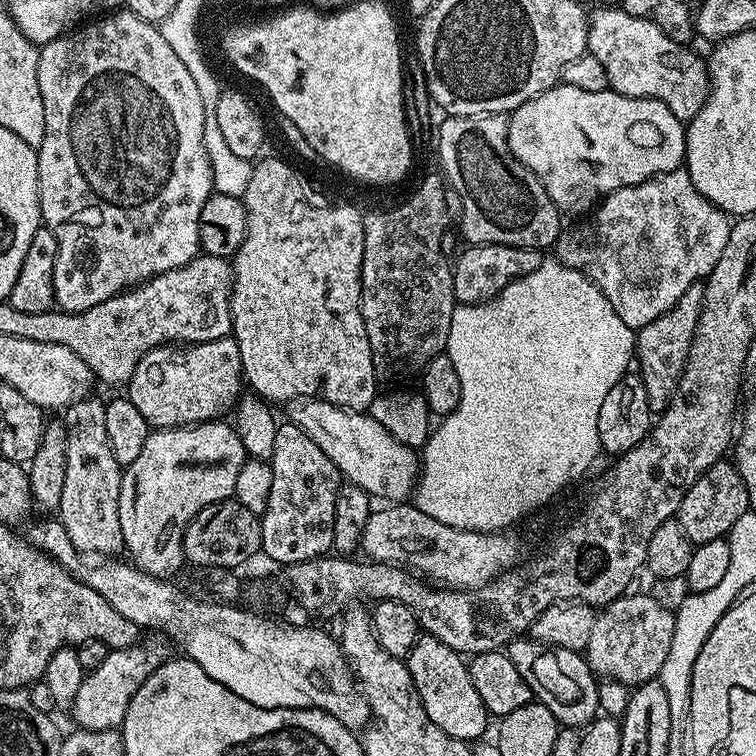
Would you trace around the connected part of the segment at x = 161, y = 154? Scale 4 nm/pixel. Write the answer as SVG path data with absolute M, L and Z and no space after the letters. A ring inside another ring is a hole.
M112 10L104 15L96 18L101 20L88 22L93 24L85 23L75 31L69 30L43 45L38 58L38 91L42 94L42 110L46 110L46 138L42 138L42 146L38 150L40 218L43 227L49 228L54 238L58 238L58 258L54 262L54 298L55 307L61 312L90 310L90 306L98 306L98 302L106 302L112 296L143 284L145 280L151 280L166 270L186 266L186 262L201 255L202 206L206 206L206 198L210 198L214 191L210 158L204 145L206 102L202 94L198 94L198 85L190 70L186 70L186 62L174 54L170 42L162 38L159 27L153 21L138 18L138 14L127 10Z

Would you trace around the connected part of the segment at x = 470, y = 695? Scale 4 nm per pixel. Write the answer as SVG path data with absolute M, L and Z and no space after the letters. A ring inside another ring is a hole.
M427 634L416 637L414 646L406 658L410 678L414 678L414 686L418 690L418 698L422 698L422 706L430 717L430 722L450 734L450 738L458 738L465 742L476 742L485 734L490 721L490 708L478 694L474 682L470 678L470 670L465 657L456 652L446 642L438 642L438 638Z

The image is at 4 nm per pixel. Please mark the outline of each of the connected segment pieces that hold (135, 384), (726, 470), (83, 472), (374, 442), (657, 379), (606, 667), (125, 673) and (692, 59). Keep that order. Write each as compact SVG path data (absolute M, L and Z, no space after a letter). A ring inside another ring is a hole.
M231 335L201 344L163 344L134 366L126 395L153 429L182 428L221 419L228 402L233 403L241 395L243 375L240 351Z
M725 458L714 462L690 486L690 490L682 498L678 519L682 530L686 530L686 538L690 538L693 545L705 544L711 540L727 537L728 531L742 518L742 514L749 512L746 482L742 482L740 471L736 469L731 459Z
M85 398L75 400L63 413L62 423L68 432L66 442L66 482L62 486L62 502L58 519L70 534L70 542L85 554L103 554L113 558L125 551L122 522L118 522L118 494L122 465L110 450L106 435L105 401Z
M315 396L289 400L286 408L290 423L314 438L322 454L334 462L347 483L362 486L362 490L380 502L404 502L413 495L421 465L417 449L398 442L398 438L394 438L390 430L384 429L380 423L374 422L367 411L353 412L350 408L331 404Z
M703 283L690 286L666 314L654 318L646 326L636 332L635 363L640 363L638 374L642 378L642 386L646 386L646 402L650 402L650 410L659 414L668 409L668 403L676 395L680 386L680 373L684 371L684 363L688 361L688 351L698 326L698 318L702 314L704 301Z
M651 594L632 595L619 596L617 600L611 600L597 611L594 631L590 634L586 649L586 659L597 677L617 680L629 686L645 684L646 681L659 677L662 662L666 662L666 654L670 654L670 641L674 638L676 621L675 611L659 604Z
M144 638L134 646L111 649L106 662L102 662L102 666L98 666L85 675L82 686L78 686L78 698L74 698L70 709L70 715L76 719L77 729L86 732L101 732L102 730L116 730L123 725L126 710L134 694L138 694L142 682L146 682L146 678L150 678L150 674L154 674L154 670L158 670L158 666L162 666L165 660L169 659L169 641L160 639Z
M623 7L600 8L595 13L591 13L588 21L588 47L587 51L602 66L606 66L606 76L608 87L613 92L629 96L630 98L650 98L665 104L679 120L685 122L694 119L698 110L708 100L708 65L705 57L699 56L696 52L691 52L688 44L674 42L674 38L666 35L654 21L647 16L638 16L631 12L625 12Z

